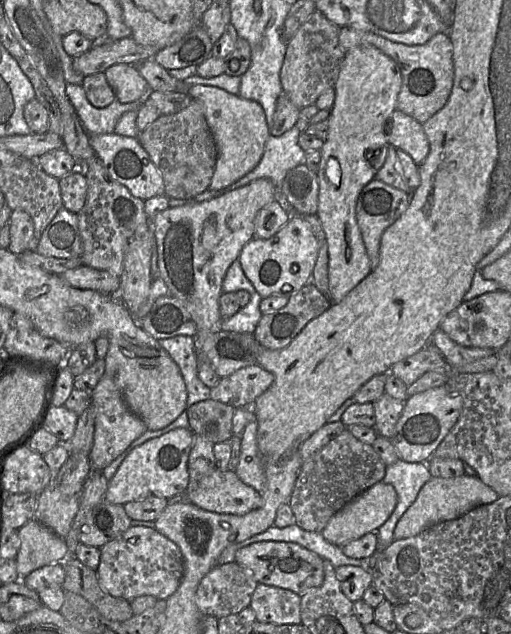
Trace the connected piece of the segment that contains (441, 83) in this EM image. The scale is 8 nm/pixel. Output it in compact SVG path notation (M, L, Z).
M339 27L338 38L345 52L357 46L373 46L396 62L402 76L402 87L397 98L396 109L419 123L426 122L447 103L454 78L453 46L448 32L437 33L421 45L393 42L374 33L351 27Z

